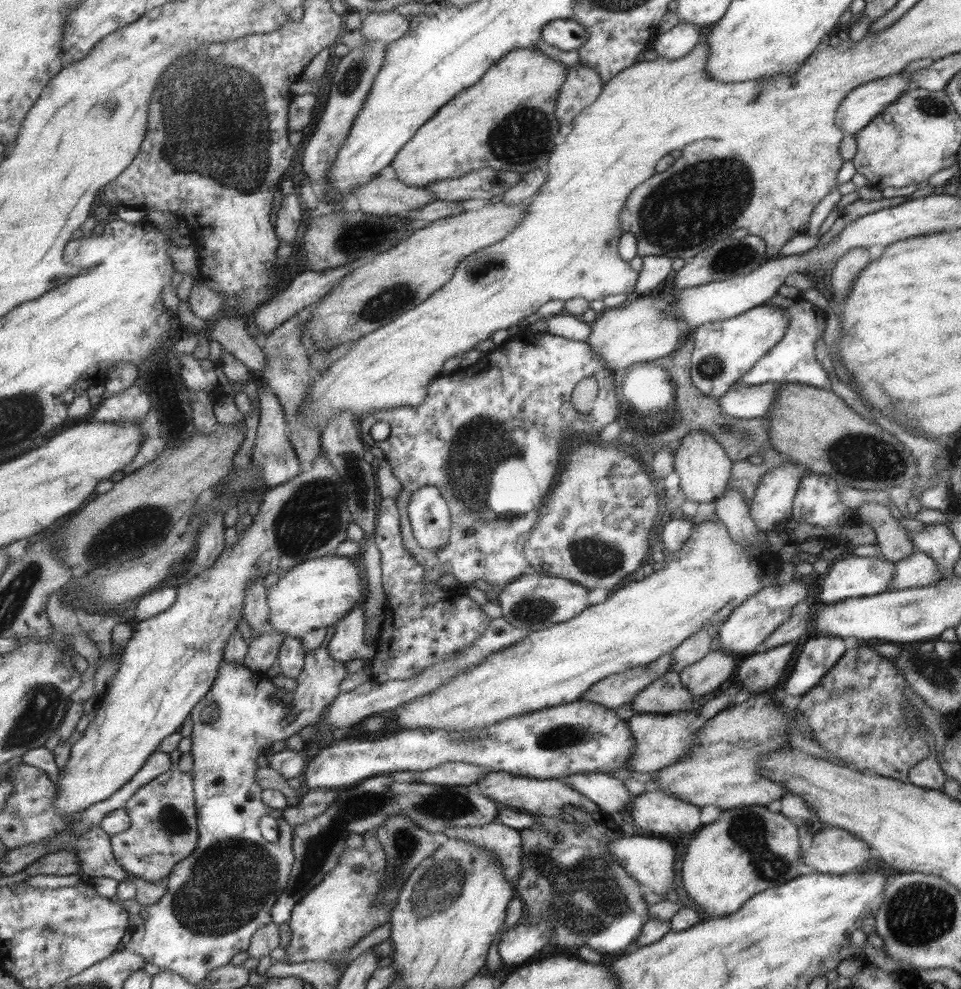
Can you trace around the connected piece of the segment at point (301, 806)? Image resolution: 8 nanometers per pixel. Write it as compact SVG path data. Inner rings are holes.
M325 787L308 789L307 793L300 797L298 804L294 807L285 807L282 817L289 826L304 823L307 819L319 816L337 795L338 790Z

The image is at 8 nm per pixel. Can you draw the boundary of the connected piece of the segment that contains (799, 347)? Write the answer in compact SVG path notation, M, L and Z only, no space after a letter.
M796 298L791 306L784 308L788 323L783 336L756 360L747 373L740 376L740 382L746 385L763 383L801 383L812 387L821 387L829 382L825 371L815 361L813 352L814 340L823 333L826 311L814 306L804 298Z

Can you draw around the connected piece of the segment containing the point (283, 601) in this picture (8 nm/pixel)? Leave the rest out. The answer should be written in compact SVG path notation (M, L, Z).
M328 554L314 560L305 561L289 569L289 571L281 575L275 584L268 587L266 599L269 607L269 618L261 627L261 632L275 630L277 634L300 639L307 632L317 628L329 628L329 626L333 626L333 624L342 620L347 612L358 602L364 602L364 595L366 593L365 574L357 562L357 557L349 558Z

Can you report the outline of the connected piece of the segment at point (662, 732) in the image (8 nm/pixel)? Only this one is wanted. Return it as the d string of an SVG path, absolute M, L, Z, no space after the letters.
M685 709L670 713L635 713L626 719L628 730L634 738L630 755L626 758L627 769L636 773L652 773L675 764L686 750L694 745L694 734L698 728L691 728L697 713L695 709Z

